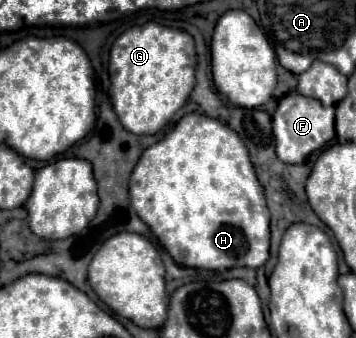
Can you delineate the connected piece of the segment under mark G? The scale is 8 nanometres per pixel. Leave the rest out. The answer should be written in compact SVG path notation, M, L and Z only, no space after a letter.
M155 22L123 32L109 60L113 110L131 134L155 134L189 100L195 86L195 44L185 30L167 28Z

